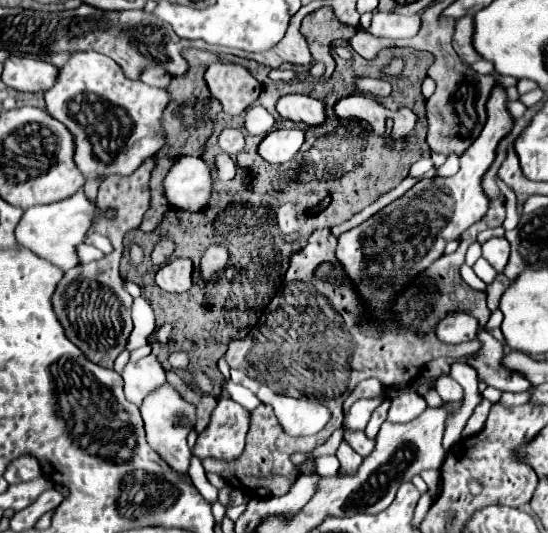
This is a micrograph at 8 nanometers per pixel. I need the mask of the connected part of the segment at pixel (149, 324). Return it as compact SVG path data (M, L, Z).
M143 297L135 299L135 303L133 303L133 321L135 321L135 329L133 329L133 335L131 335L129 345L127 345L129 349L145 345L149 335L157 329L155 315L153 315L153 309L147 305L147 299L143 299Z

